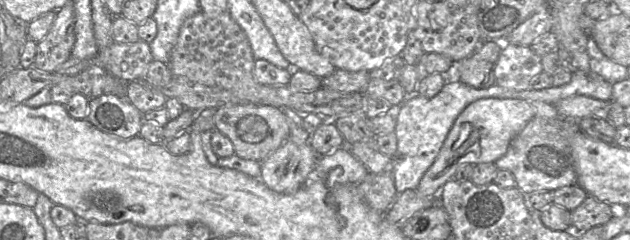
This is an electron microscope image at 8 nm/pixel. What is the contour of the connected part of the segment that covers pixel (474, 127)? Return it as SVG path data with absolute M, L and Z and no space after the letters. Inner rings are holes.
M483 98L471 103L456 118L438 156L421 178L417 189L426 196L436 196L439 199L441 188L447 181L454 178L460 166L468 163L476 165L497 161L507 152L513 138L535 117L535 115L536 112L532 103L518 98Z

